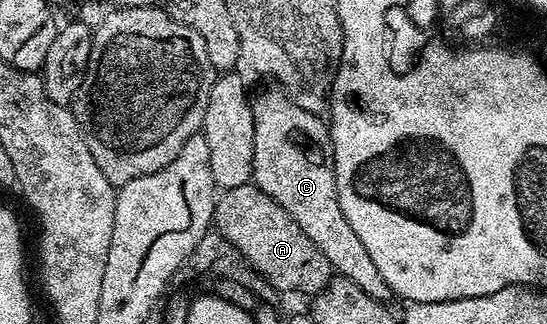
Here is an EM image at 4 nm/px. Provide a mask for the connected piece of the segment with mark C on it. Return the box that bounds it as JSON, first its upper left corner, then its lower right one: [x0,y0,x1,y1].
[252,145,394,303]

